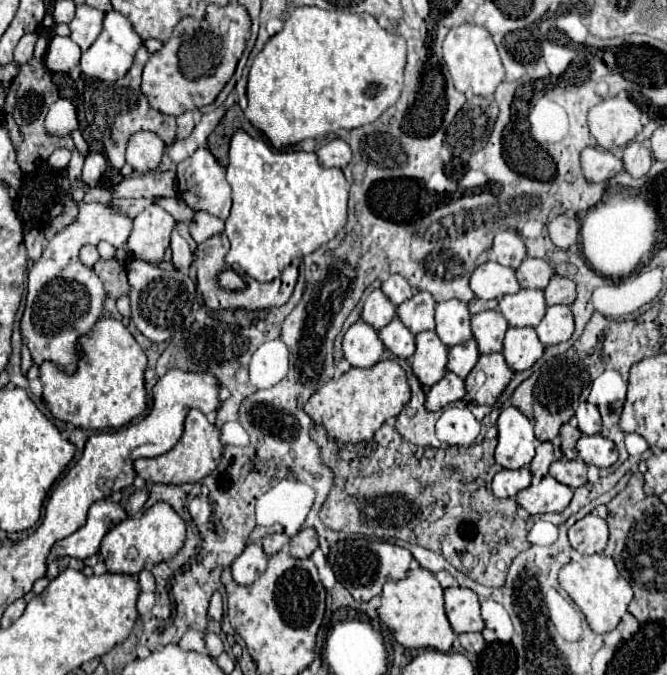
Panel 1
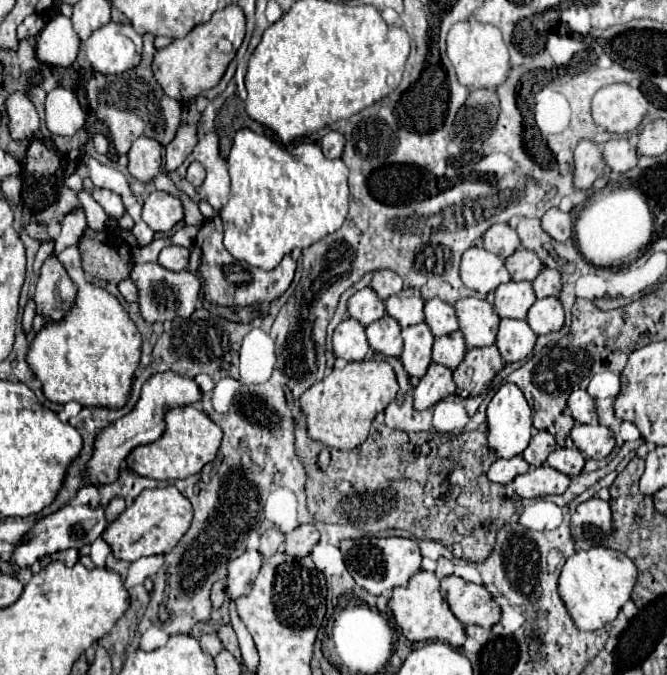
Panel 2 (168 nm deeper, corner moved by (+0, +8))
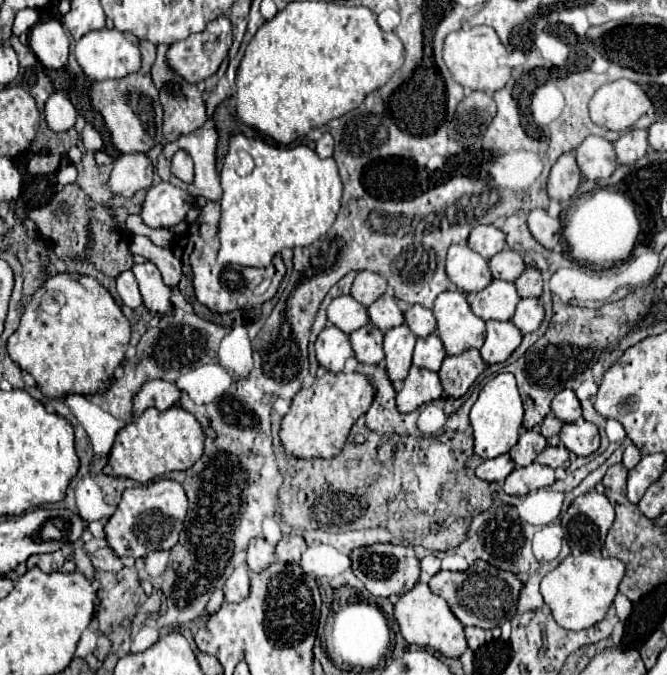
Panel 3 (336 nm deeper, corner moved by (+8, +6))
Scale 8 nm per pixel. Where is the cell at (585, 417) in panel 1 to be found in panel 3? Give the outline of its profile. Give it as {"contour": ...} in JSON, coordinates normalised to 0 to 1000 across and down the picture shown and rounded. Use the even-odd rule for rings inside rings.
{"contour":[[[844,576],[829,588],[826,609],[835,621],[841,621],[847,627],[859,627],[859,624],[871,621],[871,600],[868,600],[865,585],[856,576]]]}

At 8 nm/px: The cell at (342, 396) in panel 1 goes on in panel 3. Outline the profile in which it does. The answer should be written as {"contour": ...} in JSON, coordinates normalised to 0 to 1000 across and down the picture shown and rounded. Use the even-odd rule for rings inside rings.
{"contour":[[[490,550],[466,573],[451,576],[436,597],[433,612],[421,624],[421,656],[430,674],[448,680],[493,680],[511,671],[526,630],[547,615],[556,600],[556,567],[538,553],[517,556]]]}

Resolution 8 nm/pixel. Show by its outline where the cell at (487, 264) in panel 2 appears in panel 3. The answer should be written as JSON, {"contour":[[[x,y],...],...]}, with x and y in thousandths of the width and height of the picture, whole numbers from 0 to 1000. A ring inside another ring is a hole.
{"contour":[[[676,363],[670,372],[670,410],[697,434],[721,431],[736,419],[730,384],[700,363]]]}

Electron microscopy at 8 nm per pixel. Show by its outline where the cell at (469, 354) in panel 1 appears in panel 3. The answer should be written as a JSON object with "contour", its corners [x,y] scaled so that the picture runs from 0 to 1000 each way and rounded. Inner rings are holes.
{"contour":[[[652,493],[625,502],[622,520],[619,520],[619,538],[625,544],[637,544],[643,550],[658,550],[664,532],[667,532],[664,508],[658,508],[658,499]]]}

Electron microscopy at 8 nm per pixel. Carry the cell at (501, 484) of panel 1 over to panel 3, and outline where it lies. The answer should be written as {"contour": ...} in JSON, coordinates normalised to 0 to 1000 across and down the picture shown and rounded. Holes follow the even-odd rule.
{"contour":[[[757,671],[739,680],[727,680],[718,692],[715,692],[715,707],[727,710],[727,713],[754,713],[766,698],[772,695],[769,680]]]}

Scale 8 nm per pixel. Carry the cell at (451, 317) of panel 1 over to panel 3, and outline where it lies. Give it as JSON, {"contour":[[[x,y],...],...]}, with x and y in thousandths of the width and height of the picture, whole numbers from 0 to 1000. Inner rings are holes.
{"contour":[[[616,452],[604,467],[607,467],[610,484],[622,499],[640,499],[643,493],[652,490],[652,470],[646,467],[646,458]]]}

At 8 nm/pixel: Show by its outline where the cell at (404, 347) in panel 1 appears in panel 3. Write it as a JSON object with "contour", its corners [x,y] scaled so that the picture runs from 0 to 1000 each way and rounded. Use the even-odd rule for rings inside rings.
{"contour":[[[550,479],[550,481],[538,484],[535,490],[529,490],[523,496],[523,508],[526,508],[532,532],[538,538],[550,538],[550,541],[565,538],[568,541],[577,532],[574,493],[559,479]]]}

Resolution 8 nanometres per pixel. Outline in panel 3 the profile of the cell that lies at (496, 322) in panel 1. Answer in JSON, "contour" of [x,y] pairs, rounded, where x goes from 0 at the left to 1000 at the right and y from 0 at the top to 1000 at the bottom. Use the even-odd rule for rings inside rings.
{"contour":[[[664,431],[649,449],[655,473],[652,496],[664,505],[667,526],[691,526],[700,517],[718,517],[727,502],[727,476],[718,473],[691,431]]]}

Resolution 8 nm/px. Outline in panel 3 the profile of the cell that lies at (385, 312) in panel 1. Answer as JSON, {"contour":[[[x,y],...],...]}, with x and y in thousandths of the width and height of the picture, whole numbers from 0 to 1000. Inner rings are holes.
{"contour":[[[514,437],[502,440],[490,455],[490,476],[523,496],[532,487],[544,484],[553,476],[553,467],[541,449],[532,449],[532,443],[526,443],[526,437]]]}

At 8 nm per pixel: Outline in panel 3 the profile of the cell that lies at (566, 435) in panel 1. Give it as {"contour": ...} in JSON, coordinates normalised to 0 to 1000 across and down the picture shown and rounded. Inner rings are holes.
{"contour":[[[820,615],[811,627],[811,644],[820,650],[820,659],[838,659],[838,639],[844,627],[832,615]]]}

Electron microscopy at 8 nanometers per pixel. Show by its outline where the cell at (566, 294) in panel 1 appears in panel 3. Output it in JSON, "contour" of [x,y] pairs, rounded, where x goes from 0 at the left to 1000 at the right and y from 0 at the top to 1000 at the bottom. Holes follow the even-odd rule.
{"contour":[[[790,396],[784,407],[772,416],[772,425],[781,440],[811,440],[811,431],[814,431],[811,401],[802,396]]]}

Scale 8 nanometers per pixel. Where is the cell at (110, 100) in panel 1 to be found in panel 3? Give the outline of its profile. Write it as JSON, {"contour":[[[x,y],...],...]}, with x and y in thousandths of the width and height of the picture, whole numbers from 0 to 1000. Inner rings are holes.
{"contour":[[[223,61],[208,64],[214,96],[205,108],[190,111],[184,117],[163,117],[163,120],[148,120],[136,129],[136,150],[142,161],[157,176],[160,191],[166,194],[169,215],[181,227],[220,227],[232,215],[241,212],[244,206],[244,159],[238,153],[238,138],[232,135],[232,126],[226,123],[226,96],[232,90],[232,67]]]}

